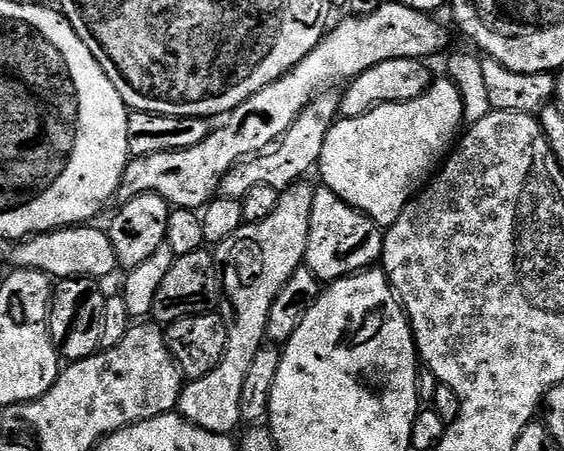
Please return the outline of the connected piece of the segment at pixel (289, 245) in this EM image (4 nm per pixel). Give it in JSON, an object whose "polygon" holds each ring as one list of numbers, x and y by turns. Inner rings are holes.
{"polygon":[[306,181,292,184,279,194,276,209,272,209,272,217,264,217,264,221,259,223,246,223,239,231,232,233,225,243,217,244,220,287,225,298,226,295,230,298,234,320,231,318,228,323,230,340,220,365,202,379,189,380,178,398,177,414,183,415,197,427,230,435,234,430,237,432,238,423,243,422,240,393,244,393,244,381,248,378,252,360,264,345,272,301,276,301,288,277,292,277,292,273,303,266,306,257,308,225,312,221,312,197,315,192,315,188,308,184]]}

